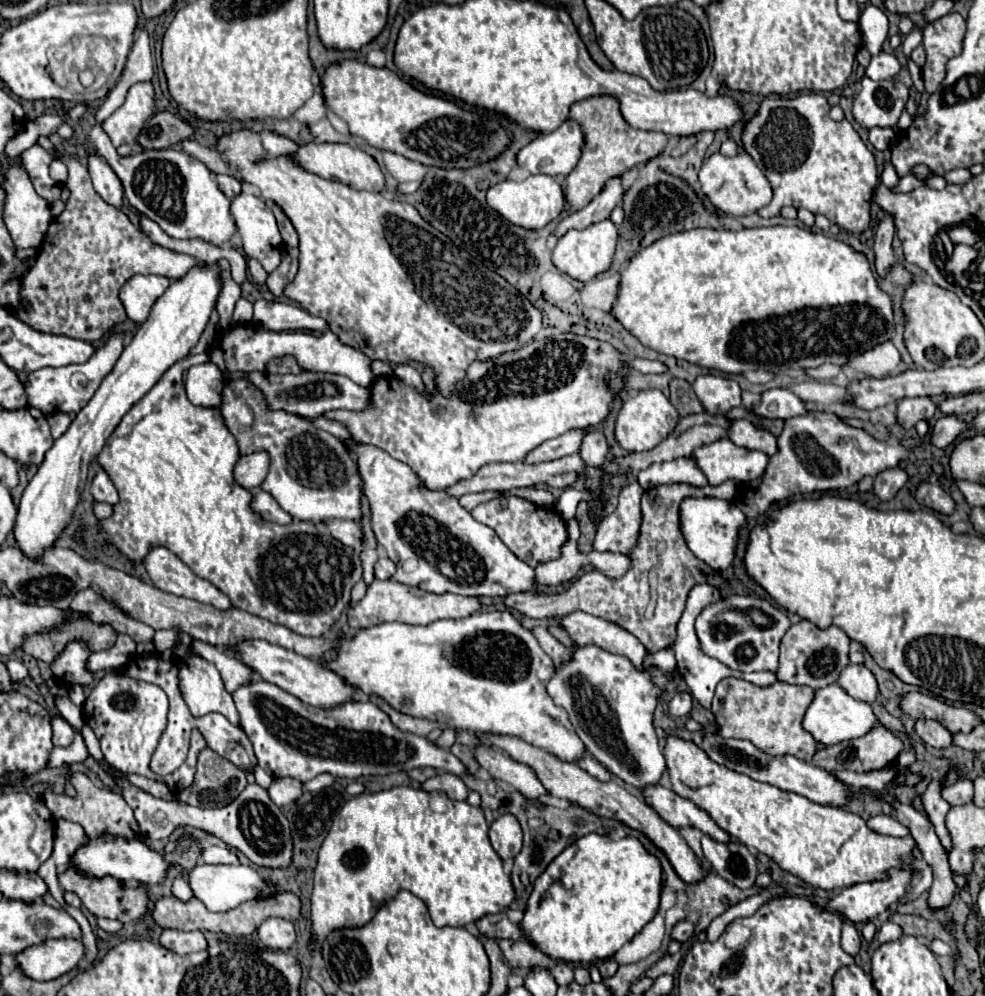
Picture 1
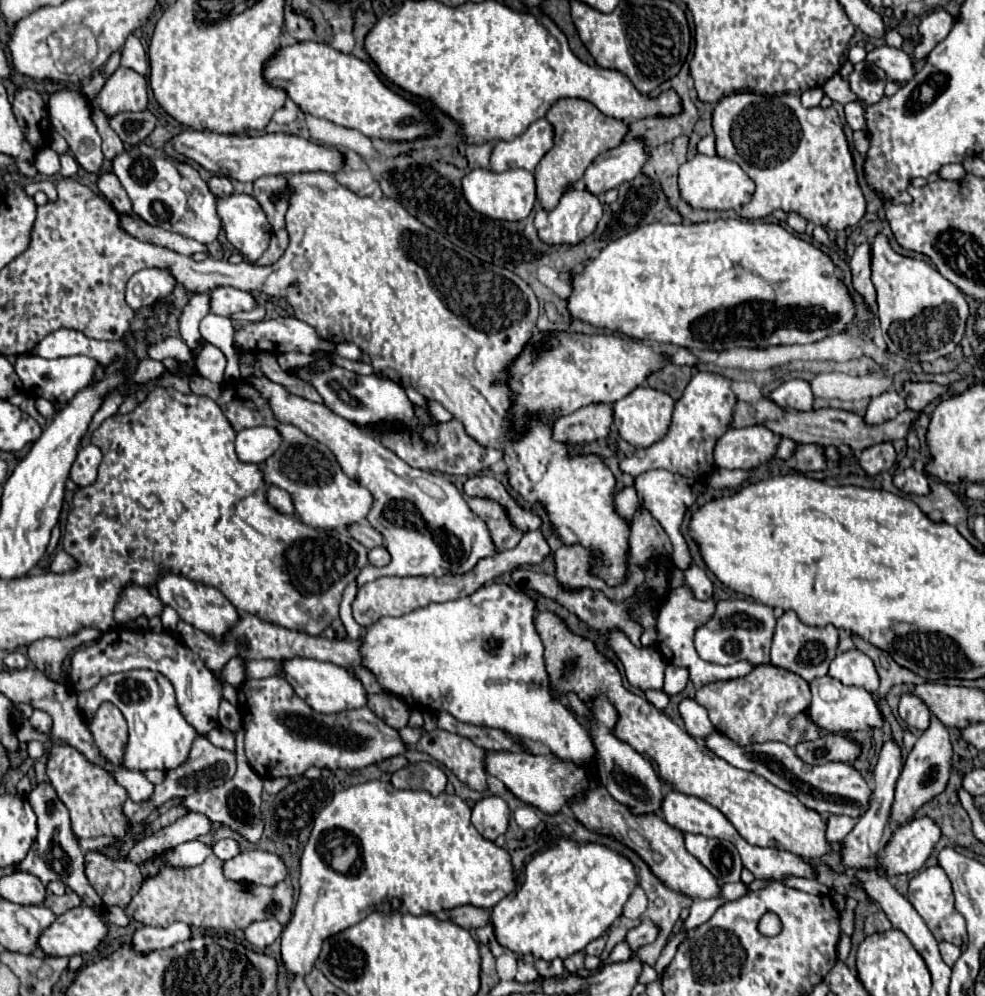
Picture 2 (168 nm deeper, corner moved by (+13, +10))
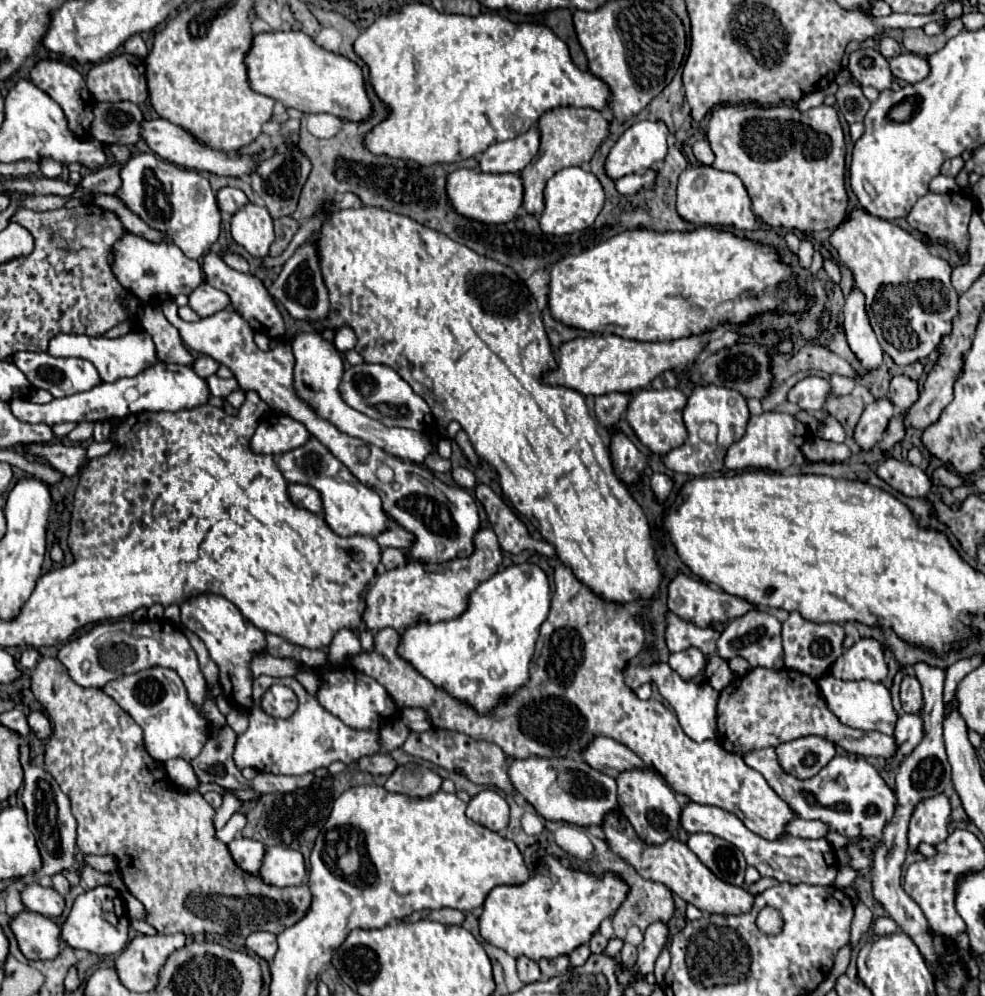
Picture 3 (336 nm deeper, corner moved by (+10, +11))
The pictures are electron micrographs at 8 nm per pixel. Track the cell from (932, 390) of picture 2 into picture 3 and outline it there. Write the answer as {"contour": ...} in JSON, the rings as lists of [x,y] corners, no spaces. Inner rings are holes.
{"contour":[[[896,375],[890,383],[890,393],[888,399],[898,407],[898,409],[908,409],[910,405],[914,405],[920,397],[918,391],[918,383],[910,377],[904,375]]]}

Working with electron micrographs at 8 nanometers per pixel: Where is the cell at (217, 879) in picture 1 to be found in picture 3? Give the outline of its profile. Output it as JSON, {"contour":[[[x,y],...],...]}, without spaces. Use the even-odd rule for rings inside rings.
{"contour":[[[268,847],[262,859],[260,877],[268,885],[288,887],[300,885],[306,875],[304,859],[298,851],[286,847]]]}

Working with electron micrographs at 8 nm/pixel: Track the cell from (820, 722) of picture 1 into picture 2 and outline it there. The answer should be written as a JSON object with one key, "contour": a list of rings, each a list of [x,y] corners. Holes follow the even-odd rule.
{"contour":[[[823,676],[811,682],[811,696],[813,698],[809,706],[809,716],[817,722],[819,728],[825,728],[829,732],[855,732],[855,730],[875,730],[883,726],[883,716],[873,694],[859,686],[845,686],[831,676]]]}

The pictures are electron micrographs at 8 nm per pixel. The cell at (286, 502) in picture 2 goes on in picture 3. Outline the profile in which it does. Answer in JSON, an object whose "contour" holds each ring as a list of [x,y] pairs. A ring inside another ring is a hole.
{"contour":[[[288,485],[288,495],[290,495],[290,501],[300,509],[308,509],[312,513],[322,511],[318,491],[314,491],[308,485]]]}

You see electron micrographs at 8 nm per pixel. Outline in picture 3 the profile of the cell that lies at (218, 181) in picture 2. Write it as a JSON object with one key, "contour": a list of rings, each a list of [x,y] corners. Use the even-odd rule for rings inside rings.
{"contour":[[[222,187],[218,191],[218,207],[226,213],[238,211],[242,205],[246,205],[246,201],[248,201],[248,197],[236,187]]]}

